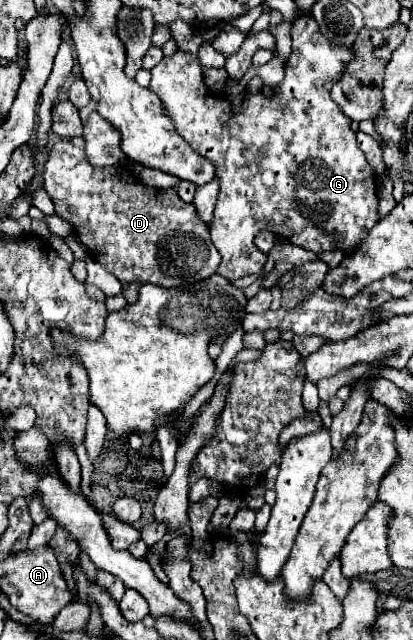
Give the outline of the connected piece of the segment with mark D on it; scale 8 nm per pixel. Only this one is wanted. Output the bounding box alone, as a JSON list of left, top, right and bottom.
[43,139,221,305]

